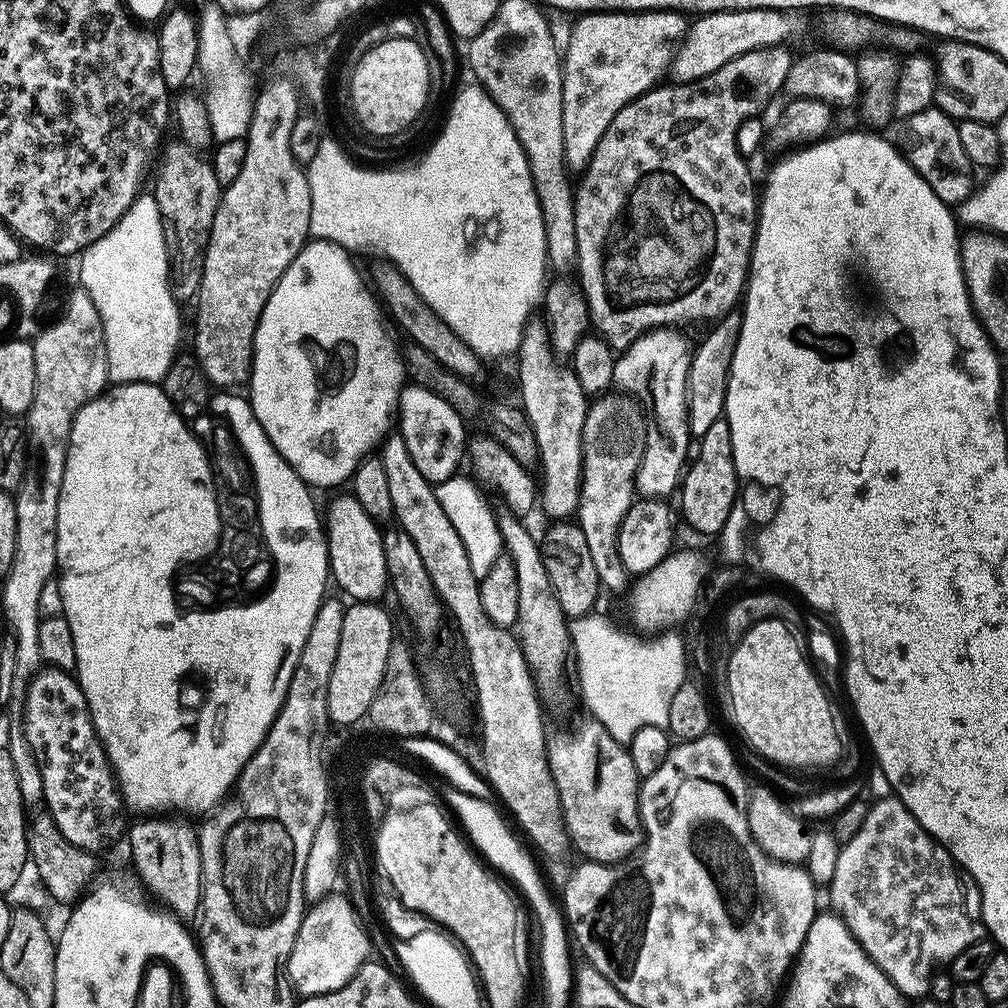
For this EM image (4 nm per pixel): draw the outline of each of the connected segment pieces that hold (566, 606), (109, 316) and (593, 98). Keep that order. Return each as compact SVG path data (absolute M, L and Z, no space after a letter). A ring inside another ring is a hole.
M556 522L545 534L540 544L540 553L546 566L546 574L550 574L550 586L558 598L558 606L562 606L565 616L583 618L593 611L596 599L602 596L598 570L594 570L594 561L586 543L586 534L582 534L579 523Z
M155 195L137 196L126 214L122 214L122 218L105 236L98 238L98 242L79 253L79 260L79 287L83 288L86 294L90 294L90 302L94 302L94 310L98 310L98 318L102 322L109 381L113 385L160 384L181 351L181 305L172 294L168 275L168 247L164 237L162 214L158 210Z
M598 12L581 15L577 20L568 36L568 49L562 52L562 146L564 163L572 174L587 168L602 134L606 134L606 126L614 122L614 114L669 75L676 51L690 29L689 17L683 12Z

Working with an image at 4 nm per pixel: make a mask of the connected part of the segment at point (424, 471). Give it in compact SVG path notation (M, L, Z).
M409 383L400 391L400 403L398 405L398 431L400 437L406 442L406 450L410 450L410 458L414 458L414 466L418 466L422 478L426 478L432 485L441 484L443 480L449 480L457 475L460 459L466 456L466 440L464 444L464 431L466 425L458 414L438 394L430 394L430 390L419 388L418 385Z

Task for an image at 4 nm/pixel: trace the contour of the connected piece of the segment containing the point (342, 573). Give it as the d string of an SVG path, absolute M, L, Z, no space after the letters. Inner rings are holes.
M351 494L334 497L328 504L328 512L326 508L323 513L322 523L324 537L328 540L328 571L335 587L337 584L345 597L352 596L348 598L356 602L379 601L379 596L390 588L386 554L382 554L384 534L381 525L362 510L362 502Z

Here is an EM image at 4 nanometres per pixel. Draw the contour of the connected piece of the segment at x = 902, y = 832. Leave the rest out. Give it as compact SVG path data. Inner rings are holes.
M895 795L885 800L876 800L868 809L865 821L862 822L861 828L849 841L842 844L840 854L838 856L838 866L834 869L834 878L830 885L832 891L831 907L843 917L849 930L852 931L856 940L871 960L876 963L882 970L882 974L886 974L886 978L890 978L890 982L894 982L894 986L905 998L924 998L929 995L931 990L931 980L933 973L937 971L938 966L945 960L951 962L956 956L963 953L975 940L981 939L982 928L979 923L968 913L968 904L964 901L964 884L960 881L961 873L958 871L958 865L952 859L952 855L943 848L940 843L932 837L929 832L922 830L922 826L918 822L918 818L914 818L914 814L910 814L910 810L906 810L906 806L902 801L897 800Z

